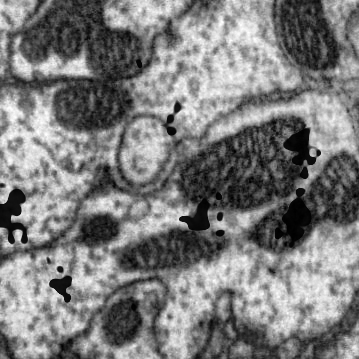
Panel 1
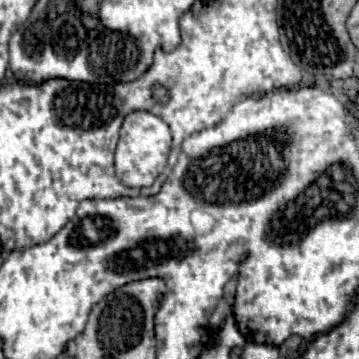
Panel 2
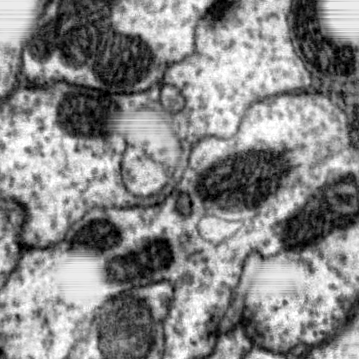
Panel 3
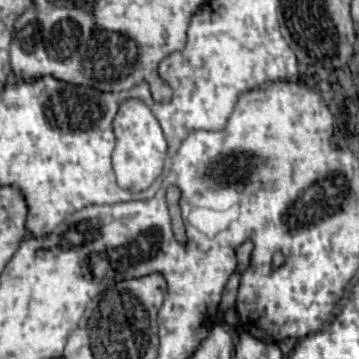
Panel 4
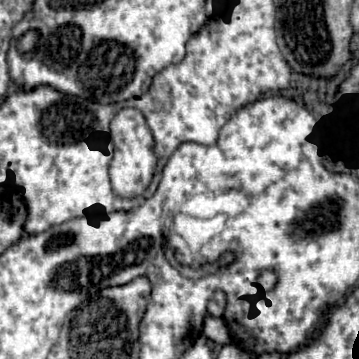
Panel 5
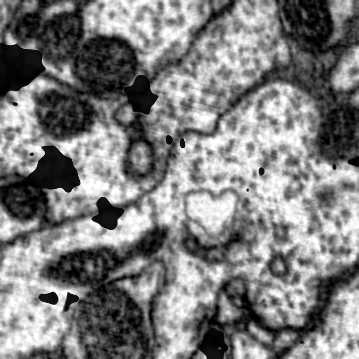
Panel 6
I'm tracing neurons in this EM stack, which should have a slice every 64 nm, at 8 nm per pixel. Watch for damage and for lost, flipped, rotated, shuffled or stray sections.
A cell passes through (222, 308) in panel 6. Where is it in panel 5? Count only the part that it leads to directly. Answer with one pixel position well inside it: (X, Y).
(215, 329)

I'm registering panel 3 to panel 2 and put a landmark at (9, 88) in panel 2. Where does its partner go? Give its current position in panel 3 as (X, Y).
(20, 92)

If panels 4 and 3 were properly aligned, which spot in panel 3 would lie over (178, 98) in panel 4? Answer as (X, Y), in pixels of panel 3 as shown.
(188, 105)

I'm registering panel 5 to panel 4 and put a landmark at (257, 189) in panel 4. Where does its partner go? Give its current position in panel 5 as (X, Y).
(246, 204)

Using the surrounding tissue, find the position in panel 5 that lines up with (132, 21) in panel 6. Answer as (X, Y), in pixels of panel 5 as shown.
(134, 24)

